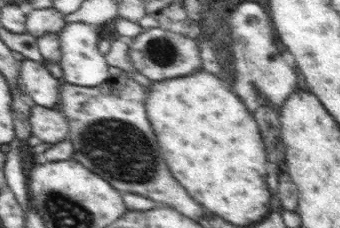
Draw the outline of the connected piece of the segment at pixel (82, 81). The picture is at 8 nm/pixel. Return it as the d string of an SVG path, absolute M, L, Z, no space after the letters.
M71 22L65 25L58 33L59 46L61 46L60 66L63 70L62 82L83 87L97 87L110 79L105 56L99 52L97 44L101 39L97 27L85 22Z

